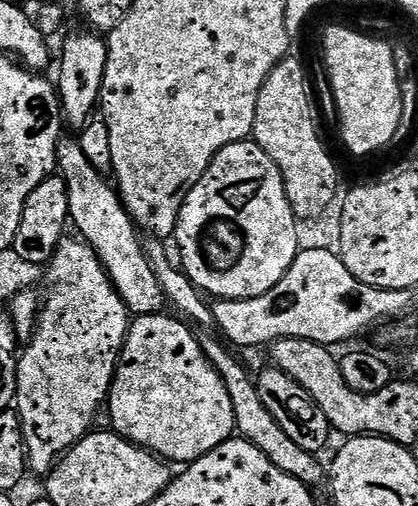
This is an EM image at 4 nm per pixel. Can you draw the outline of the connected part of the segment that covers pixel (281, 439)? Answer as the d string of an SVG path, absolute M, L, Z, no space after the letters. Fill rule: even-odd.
M205 338L203 340L204 355L214 365L216 372L222 376L230 393L231 404L234 405L234 413L236 414L236 431L239 438L249 439L254 446L262 449L262 453L266 453L266 457L270 457L270 461L274 465L278 465L278 469L290 473L295 479L306 484L308 488L316 489L316 486L323 479L325 482L325 464L323 467L316 460L319 458L313 452L302 449L302 445L297 445L295 441L290 441L290 437L286 437L282 425L278 425L278 421L274 421L274 417L270 417L266 405L262 405L262 397L258 397L256 379L253 376L248 376L247 369L231 355L233 352L219 338L217 339L207 340Z

